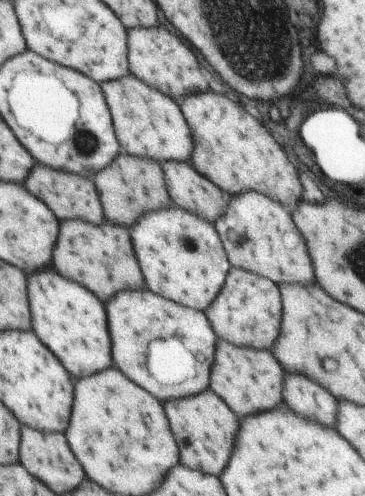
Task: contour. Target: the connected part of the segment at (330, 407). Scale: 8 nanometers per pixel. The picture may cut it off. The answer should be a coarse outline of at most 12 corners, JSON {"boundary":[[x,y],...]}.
{"boundary":[[284,371],[292,411],[334,425],[334,397],[304,373]]}

